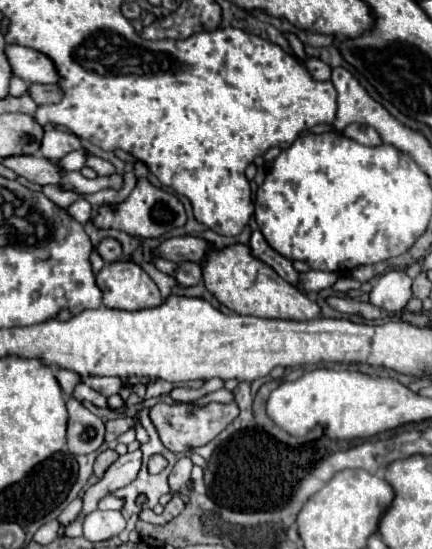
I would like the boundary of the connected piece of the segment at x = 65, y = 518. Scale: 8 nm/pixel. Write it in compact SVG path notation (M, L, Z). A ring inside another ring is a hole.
M79 498L73 500L73 502L59 514L59 518L57 518L59 524L61 524L61 526L69 526L73 520L77 520L77 516L81 514L81 506L83 506L83 504L81 504Z

